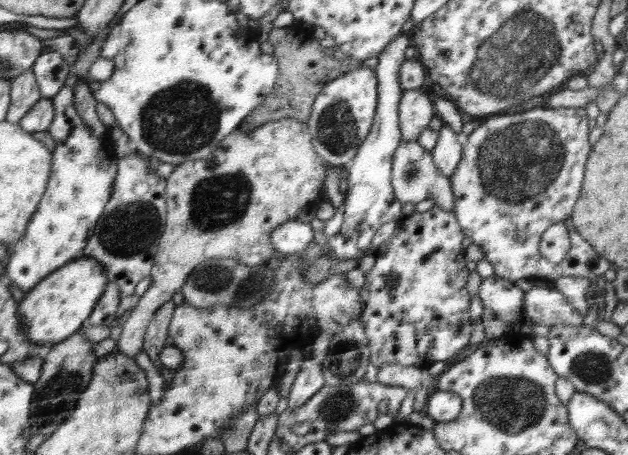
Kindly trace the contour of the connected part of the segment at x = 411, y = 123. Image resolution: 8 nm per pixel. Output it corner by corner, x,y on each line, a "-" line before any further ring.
405,90
399,106
402,141
413,142
429,127
435,116
429,96
421,90

